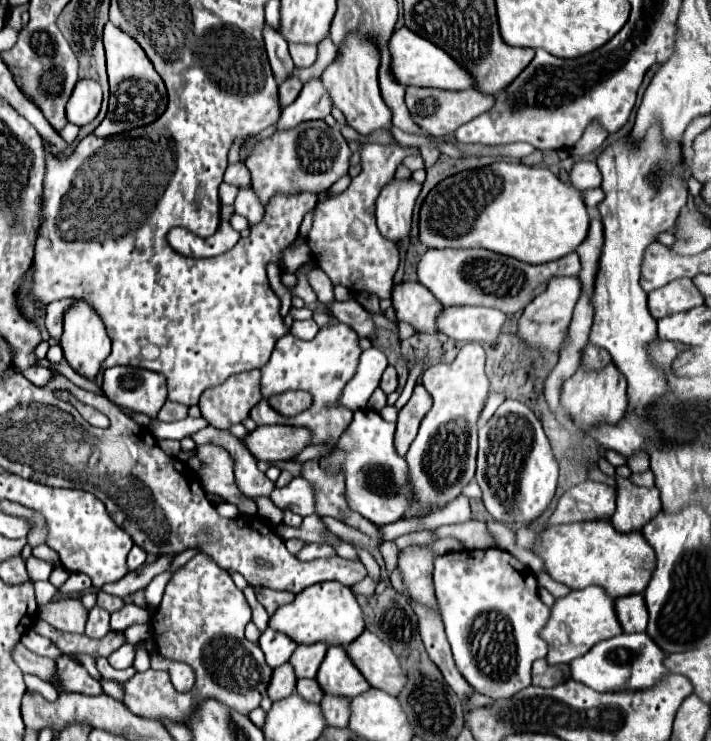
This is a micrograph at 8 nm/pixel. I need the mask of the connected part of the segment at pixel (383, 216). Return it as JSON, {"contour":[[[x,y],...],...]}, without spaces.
{"contour":[[[391,178],[383,186],[381,196],[375,202],[375,216],[377,228],[385,238],[401,240],[403,236],[409,236],[413,206],[419,192],[421,184],[413,178]]]}

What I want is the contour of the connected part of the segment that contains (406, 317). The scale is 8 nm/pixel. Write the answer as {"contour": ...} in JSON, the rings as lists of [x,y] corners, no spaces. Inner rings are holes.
{"contour":[[[401,282],[391,288],[393,308],[397,302],[397,320],[409,322],[417,332],[437,332],[433,318],[441,312],[441,302],[419,282]]]}

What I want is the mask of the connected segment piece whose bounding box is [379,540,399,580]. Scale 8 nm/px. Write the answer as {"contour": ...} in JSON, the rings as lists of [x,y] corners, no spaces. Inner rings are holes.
{"contour":[[[385,541],[379,548],[380,552],[383,554],[383,557],[385,558],[385,564],[386,569],[388,572],[388,580],[391,575],[391,572],[395,569],[397,566],[397,554],[399,552],[399,549],[395,545],[395,541]]]}

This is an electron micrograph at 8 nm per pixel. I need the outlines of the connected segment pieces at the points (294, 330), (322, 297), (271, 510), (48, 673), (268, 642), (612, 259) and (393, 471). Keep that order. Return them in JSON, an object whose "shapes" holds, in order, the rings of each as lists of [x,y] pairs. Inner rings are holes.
{"shapes":[[[[303,320],[303,322],[293,322],[291,330],[289,330],[293,336],[297,338],[303,338],[303,340],[311,340],[315,338],[315,334],[319,332],[319,326],[313,322],[313,320]]],[[[299,266],[297,272],[303,272],[303,274],[305,274],[307,282],[311,284],[311,288],[313,288],[313,290],[317,292],[317,296],[319,296],[319,302],[329,304],[329,302],[335,300],[335,298],[333,298],[333,284],[331,284],[331,280],[325,276],[325,272],[323,272],[321,268],[307,270],[305,266]]],[[[259,496],[259,498],[251,498],[255,504],[257,504],[257,510],[259,510],[259,516],[267,522],[267,524],[273,524],[273,526],[277,526],[277,524],[281,524],[281,518],[283,518],[283,512],[269,500],[269,498],[263,498],[263,496]]],[[[21,642],[15,644],[15,648],[13,648],[11,654],[13,654],[15,664],[17,664],[23,672],[35,674],[35,676],[39,676],[41,680],[47,680],[47,682],[53,680],[55,660],[51,660],[51,658],[43,658],[43,656],[37,656],[37,654],[29,652]]],[[[267,628],[261,638],[259,638],[259,646],[265,652],[265,660],[271,668],[277,668],[281,664],[285,664],[289,660],[289,656],[293,654],[293,650],[297,648],[297,644],[293,640],[289,640],[289,636],[279,634],[271,628]]],[[[651,126],[641,140],[629,134],[607,146],[597,156],[597,166],[603,174],[601,190],[605,194],[597,206],[603,220],[603,248],[591,296],[595,314],[589,344],[609,350],[615,366],[627,378],[629,406],[639,406],[649,404],[669,390],[663,370],[653,368],[647,354],[647,344],[657,338],[657,320],[649,314],[647,294],[639,286],[639,276],[645,248],[655,242],[659,232],[673,228],[687,202],[681,140],[669,144],[661,128]]],[[[357,410],[353,414],[351,422],[351,438],[367,438],[365,444],[355,444],[351,454],[355,454],[355,460],[351,460],[345,468],[345,500],[351,510],[359,512],[367,520],[373,520],[377,526],[385,526],[389,522],[395,522],[403,518],[405,508],[409,506],[409,482],[407,482],[407,462],[405,458],[399,458],[393,454],[393,432],[395,424],[383,420],[375,410]]]]}

